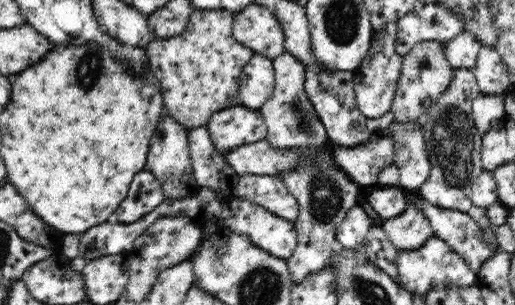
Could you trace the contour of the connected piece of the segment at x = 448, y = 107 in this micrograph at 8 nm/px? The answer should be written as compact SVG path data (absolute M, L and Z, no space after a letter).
M454 69L447 90L431 104L425 114L418 118L417 121L421 124L424 134L431 170L427 180L416 192L421 198L439 208L469 214L483 231L485 243L499 250L486 210L475 206L472 201L472 185L481 165L479 156L482 135L475 128L472 115L473 101L479 95L480 90L473 70Z

